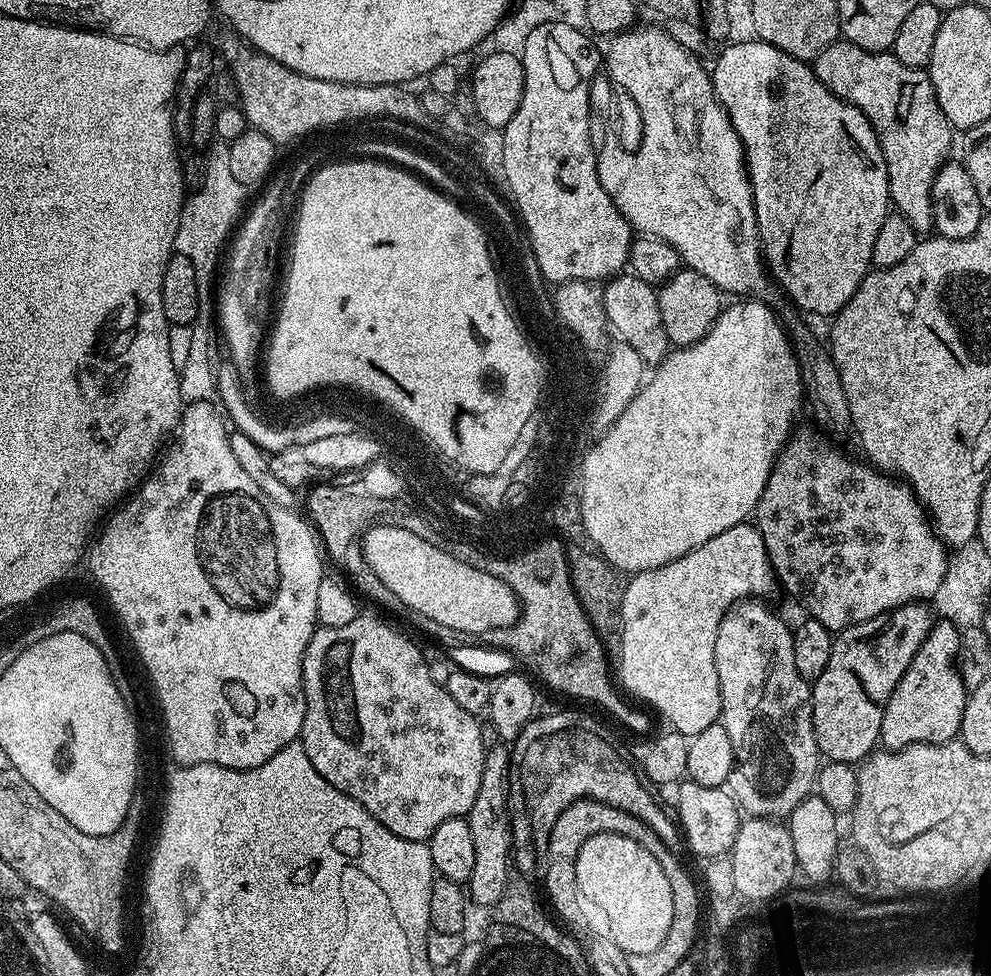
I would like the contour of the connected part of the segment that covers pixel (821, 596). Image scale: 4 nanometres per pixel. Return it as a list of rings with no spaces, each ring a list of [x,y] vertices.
[[[804,432],[793,435],[784,449],[780,452],[780,457],[776,459],[776,464],[772,467],[770,478],[766,482],[766,490],[762,490],[762,498],[758,502],[754,513],[754,523],[756,529],[762,534],[766,542],[768,557],[772,563],[772,568],[776,571],[777,581],[792,596],[800,596],[804,603],[804,608],[811,619],[822,622],[829,630],[839,630],[848,628],[858,622],[866,622],[878,614],[886,614],[895,608],[901,608],[903,604],[914,604],[917,602],[928,602],[935,597],[938,586],[942,586],[942,578],[948,569],[950,559],[949,549],[943,540],[936,535],[935,527],[916,493],[908,487],[903,479],[893,478],[872,467],[867,462],[859,464],[856,460],[851,460],[844,452],[839,452],[827,439],[819,440],[816,436]]]

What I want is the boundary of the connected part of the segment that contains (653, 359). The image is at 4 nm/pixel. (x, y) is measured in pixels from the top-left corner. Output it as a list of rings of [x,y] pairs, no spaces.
[[[623,272],[612,277],[601,291],[601,302],[606,309],[604,314],[610,319],[611,329],[616,331],[621,341],[634,348],[648,366],[660,364],[670,350],[665,327],[661,324],[658,296],[659,293],[653,285],[644,282],[631,272]]]

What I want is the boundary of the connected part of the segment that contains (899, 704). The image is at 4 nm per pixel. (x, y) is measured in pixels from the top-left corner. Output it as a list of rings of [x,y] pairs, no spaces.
[[[940,618],[933,623],[926,642],[922,642],[918,654],[914,654],[906,674],[902,674],[894,694],[890,694],[890,702],[886,702],[884,707],[880,744],[885,749],[906,748],[909,744],[944,744],[947,740],[955,740],[959,737],[962,714],[969,694],[958,667],[960,642],[961,629],[953,621]]]

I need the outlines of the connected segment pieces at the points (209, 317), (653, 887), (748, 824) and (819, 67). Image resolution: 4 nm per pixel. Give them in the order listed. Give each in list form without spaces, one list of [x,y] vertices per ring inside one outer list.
[[[216,142],[207,149],[208,165],[204,168],[204,181],[200,184],[200,189],[196,193],[189,195],[184,202],[184,209],[178,222],[178,234],[176,235],[175,251],[186,254],[190,262],[194,265],[194,274],[198,277],[198,318],[195,324],[191,325],[192,337],[190,338],[190,354],[186,357],[186,366],[182,366],[178,371],[180,374],[180,398],[185,405],[194,402],[212,402],[220,395],[218,390],[218,374],[220,373],[220,362],[222,359],[222,336],[217,328],[218,312],[214,307],[214,296],[212,300],[212,279],[216,276],[216,267],[220,264],[220,247],[224,243],[229,243],[238,221],[245,215],[246,204],[244,206],[244,196],[246,189],[238,178],[230,171],[230,154],[228,144]]]
[[[594,834],[594,838],[586,838],[586,842],[582,842],[582,850],[578,850],[576,860],[580,893],[593,909],[597,908],[601,912],[596,911],[602,920],[612,925],[614,942],[621,950],[625,954],[650,954],[658,950],[674,918],[674,897],[670,894],[670,881],[666,879],[666,870],[658,866],[658,858],[654,858],[650,850],[642,850],[634,838],[626,838],[622,834]]]
[[[745,819],[738,830],[738,838],[734,838],[730,857],[734,868],[735,895],[744,900],[746,898],[772,902],[793,883],[791,880],[798,876],[794,842],[787,827],[779,819]]]
[[[843,38],[826,46],[826,50],[811,61],[810,67],[822,86],[862,110],[872,123],[886,162],[891,207],[904,216],[917,233],[931,233],[932,187],[941,165],[949,159],[954,129],[946,114],[942,114],[942,106],[938,106],[927,71],[898,62],[891,51],[867,52]]]

